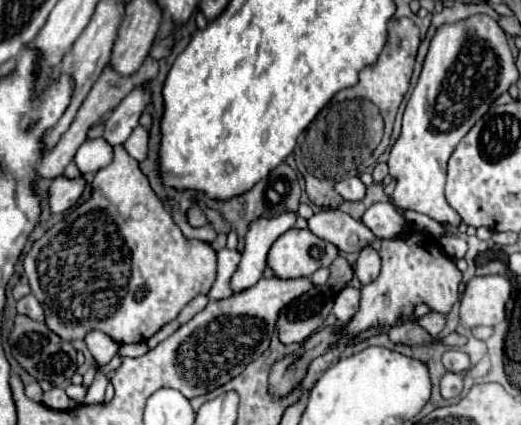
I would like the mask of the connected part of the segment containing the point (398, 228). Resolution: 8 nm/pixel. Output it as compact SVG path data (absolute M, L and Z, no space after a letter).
M391 201L385 203L375 203L371 205L363 217L363 225L367 225L379 239L391 239L397 235L403 235L407 231L407 223L403 215L395 209Z

